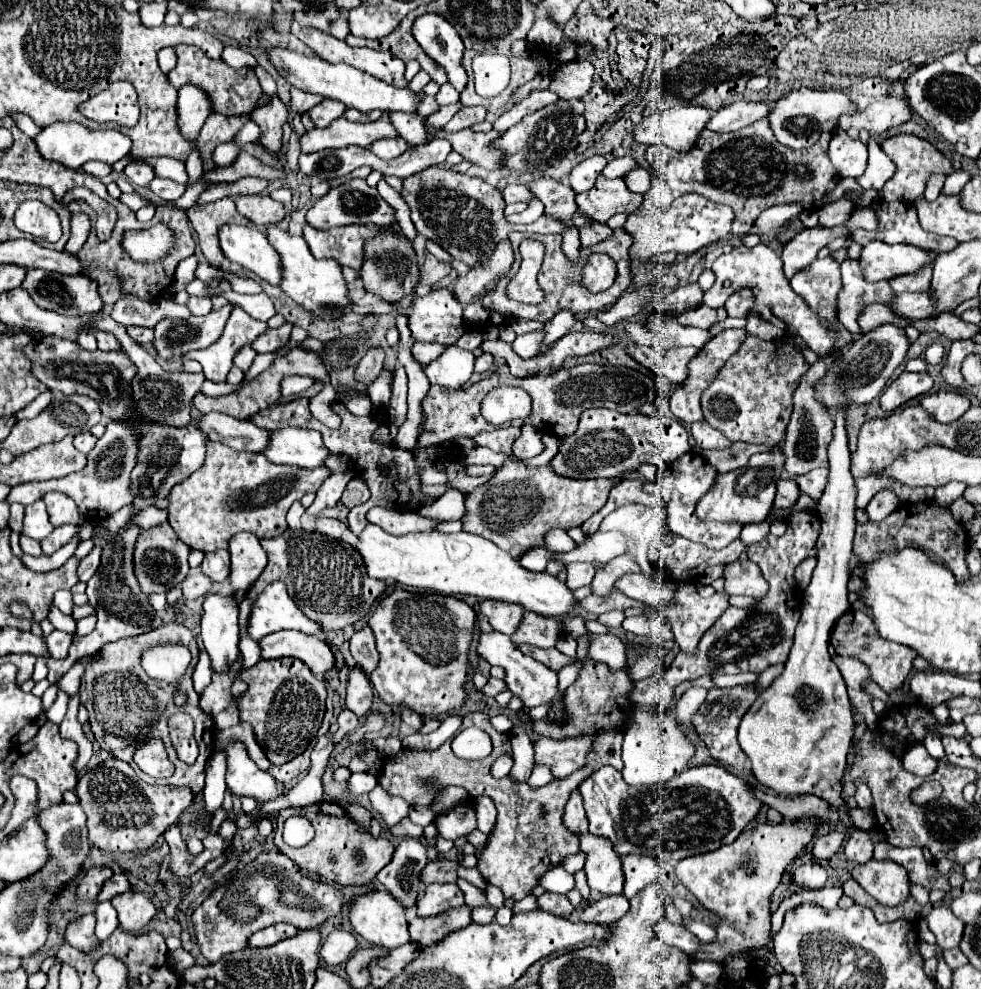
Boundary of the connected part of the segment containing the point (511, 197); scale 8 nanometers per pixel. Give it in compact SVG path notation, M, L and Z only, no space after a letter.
M508 184L502 190L502 196L504 196L506 204L510 204L510 202L522 202L522 200L524 202L532 200L532 194L530 194L530 190L524 184Z

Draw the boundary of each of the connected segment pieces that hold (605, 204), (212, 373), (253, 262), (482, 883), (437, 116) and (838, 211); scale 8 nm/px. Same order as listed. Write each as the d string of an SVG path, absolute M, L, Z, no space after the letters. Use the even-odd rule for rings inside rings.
M598 176L594 186L587 192L578 194L575 202L588 218L606 224L606 220L618 212L634 214L642 204L642 196L630 192L620 178L610 180Z
M234 306L222 336L206 350L194 350L186 354L186 358L194 358L204 366L206 380L224 382L226 374L234 366L232 360L238 354L238 350L246 344L252 344L256 336L262 334L266 328L266 322L254 320L240 306Z
M220 226L218 240L220 250L230 262L244 266L274 286L280 284L282 268L278 266L278 254L266 242L262 230L256 226Z
M458 868L458 876L462 876L464 880L468 880L468 882L472 882L476 888L480 888L482 892L486 892L486 880L482 878L482 874L476 870L476 868Z
M454 102L454 104L442 106L438 112L434 112L434 114L426 120L426 136L428 136L428 140L434 138L434 128L436 128L436 130L438 130L438 128L444 128L444 126L450 122L450 118L452 118L458 110L462 110L462 108L464 108L462 102Z
M846 198L836 200L836 202L828 204L828 206L822 206L818 210L820 226L840 226L850 218L852 210L854 210L854 204L850 200L846 200Z

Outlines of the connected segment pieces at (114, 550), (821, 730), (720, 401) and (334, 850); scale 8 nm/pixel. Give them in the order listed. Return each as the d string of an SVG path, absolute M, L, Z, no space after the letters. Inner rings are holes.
M132 518L126 522L126 530L116 536L112 542L106 542L102 546L102 562L96 570L96 574L88 580L88 602L90 606L96 610L98 616L98 624L94 628L92 634L84 636L84 638L74 638L72 646L70 646L70 656L66 660L54 660L52 656L48 656L48 682L56 684L62 674L82 656L92 654L98 646L104 646L106 642L116 642L120 638L130 638L130 636L138 636L150 630L156 630L162 626L162 620L156 616L154 608L148 602L148 596L140 590L140 584L134 576L134 546L138 540L140 528L136 524L132 524Z
M846 408L836 410L834 442L828 450L830 482L818 500L818 514L822 532L818 538L818 564L812 574L810 586L802 598L802 618L796 626L794 646L784 672L758 694L756 702L744 714L738 728L738 744L752 762L756 780L776 794L802 796L814 794L824 798L836 808L844 807L853 825L864 831L876 826L871 809L849 809L840 798L842 778L846 770L846 756L854 738L854 716L848 700L844 678L838 666L828 656L828 640L834 622L842 610L850 608L848 602L848 574L854 538L854 498L856 486L850 474L850 450L846 444ZM841 803L839 806L836 804Z
M746 336L738 352L726 360L718 376L702 392L704 420L732 442L742 440L764 446L778 444L778 440L782 442L792 414L792 394L808 368L810 364L790 340L778 338L766 342Z
M318 802L318 804L306 806L306 808L280 810L280 816L276 820L276 830L274 830L274 844L288 858L292 858L300 866L300 870L316 872L318 876L324 876L328 882L338 882L342 886L370 884L376 878L376 874L392 860L392 854L394 854L390 840L374 838L372 834L362 832L360 826L346 814L344 808L340 808L338 804L330 804L330 802ZM294 814L306 816L316 828L314 840L310 844L306 844L304 848L290 848L282 840L282 824L286 818L290 818Z

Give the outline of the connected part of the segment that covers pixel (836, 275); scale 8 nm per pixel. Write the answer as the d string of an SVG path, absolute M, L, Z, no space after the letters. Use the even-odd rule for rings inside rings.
M832 256L814 260L806 270L790 278L790 286L800 294L810 308L820 314L828 324L836 324L838 292L840 292L840 264Z

